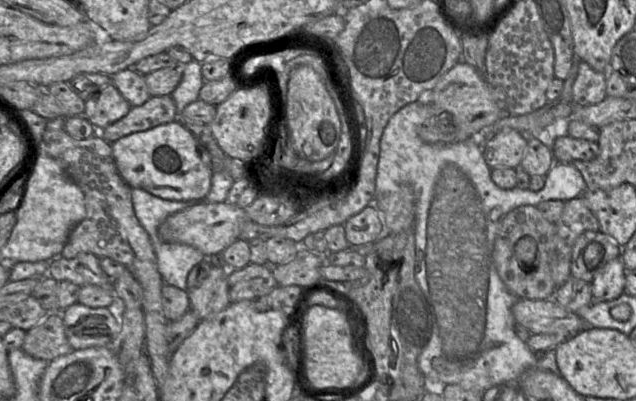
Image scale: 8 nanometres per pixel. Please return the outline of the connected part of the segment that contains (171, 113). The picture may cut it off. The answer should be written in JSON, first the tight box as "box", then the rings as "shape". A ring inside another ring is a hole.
{"box":[98,95,178,143],"shape":[[[171,95],[151,96],[144,104],[132,106],[121,119],[98,130],[103,139],[113,143],[123,136],[145,131],[178,119]]]}

